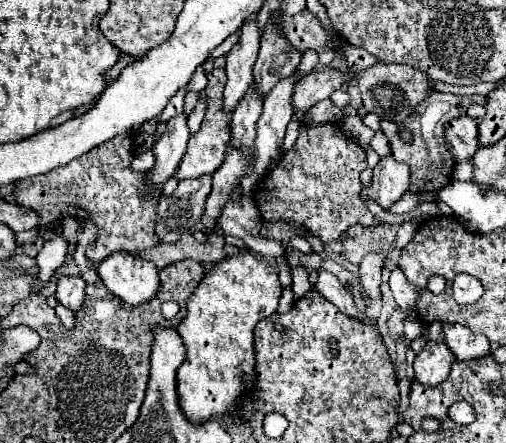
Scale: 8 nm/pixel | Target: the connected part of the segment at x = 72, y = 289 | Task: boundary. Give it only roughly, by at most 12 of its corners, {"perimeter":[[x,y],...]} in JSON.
{"perimeter":[[60,277],[56,299],[74,313],[84,303],[86,281]]}

